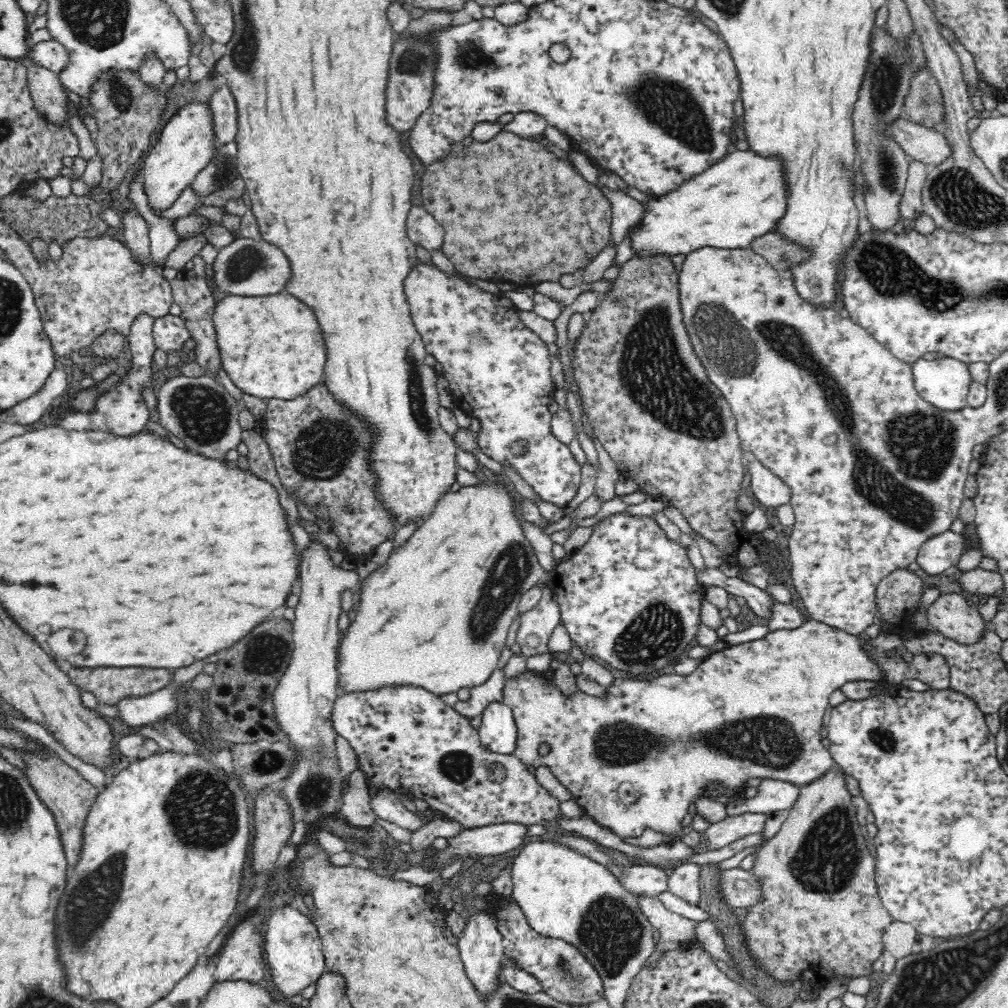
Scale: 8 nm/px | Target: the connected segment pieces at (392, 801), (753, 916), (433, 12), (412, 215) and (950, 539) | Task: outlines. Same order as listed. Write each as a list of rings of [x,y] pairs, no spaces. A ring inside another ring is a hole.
[[[378,788],[376,795],[371,798],[372,809],[378,818],[388,820],[400,828],[406,828],[410,833],[419,832],[430,820],[407,810],[398,800],[397,794],[388,789]]]
[[[832,766],[828,769],[828,772],[824,773],[824,776],[816,777],[816,780],[810,782],[808,785],[799,787],[799,794],[796,800],[796,804],[789,810],[789,816],[784,824],[782,824],[778,834],[773,840],[770,840],[763,848],[762,851],[756,856],[756,862],[754,862],[754,868],[752,872],[760,881],[762,881],[762,899],[764,902],[755,904],[753,908],[747,909],[747,914],[744,916],[742,922],[742,928],[744,930],[744,936],[748,941],[748,947],[754,954],[754,957],[758,957],[760,961],[760,967],[766,969],[768,973],[772,973],[776,979],[780,981],[797,981],[797,984],[801,984],[801,979],[796,977],[802,977],[802,973],[806,970],[806,967],[816,972],[818,969],[819,976],[824,978],[822,971],[828,970],[828,976],[836,977],[838,975],[850,975],[851,977],[866,976],[869,977],[873,972],[872,964],[875,960],[878,960],[883,952],[883,936],[885,928],[888,923],[892,922],[891,915],[885,910],[882,904],[882,899],[879,897],[878,885],[875,879],[875,857],[873,851],[868,847],[867,840],[862,836],[862,830],[860,830],[860,824],[858,823],[858,812],[856,812],[856,806],[854,806],[854,800],[852,800],[852,794],[848,792],[848,786],[846,786],[846,774],[838,766]]]
[[[426,9],[420,18],[409,20],[409,25],[395,35],[391,60],[389,63],[389,80],[387,84],[386,120],[398,131],[410,131],[418,123],[420,116],[432,106],[435,98],[436,70],[440,53],[436,49],[434,36],[436,32],[456,26],[454,10]]]
[[[412,205],[407,214],[407,235],[417,246],[431,252],[440,249],[443,241],[443,226],[422,206]]]
[[[948,530],[940,536],[932,536],[920,547],[916,557],[916,564],[922,572],[930,576],[940,576],[942,572],[947,573],[956,561],[968,550],[978,548],[978,535],[963,536]]]

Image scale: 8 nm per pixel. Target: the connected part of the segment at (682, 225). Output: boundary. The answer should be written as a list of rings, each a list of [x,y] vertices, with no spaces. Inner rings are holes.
[[[737,150],[724,156],[720,164],[716,164],[695,176],[696,180],[688,180],[676,192],[666,196],[650,197],[644,202],[648,207],[646,218],[634,227],[634,249],[640,255],[650,253],[688,254],[704,247],[751,248],[752,242],[770,232],[776,231],[780,220],[788,214],[788,179],[786,179],[786,161],[780,155],[762,156],[752,150]]]

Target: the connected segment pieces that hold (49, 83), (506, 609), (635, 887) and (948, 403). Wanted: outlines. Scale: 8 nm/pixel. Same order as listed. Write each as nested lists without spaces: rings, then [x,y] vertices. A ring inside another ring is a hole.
[[[24,56],[21,61],[27,68],[28,87],[31,89],[38,111],[50,123],[66,123],[67,110],[72,107],[67,89],[61,84],[59,75]]]
[[[481,480],[474,486],[463,486],[456,492],[448,491],[440,496],[435,502],[428,520],[424,520],[416,532],[406,542],[403,542],[396,552],[390,554],[384,566],[378,567],[361,582],[360,602],[356,606],[357,612],[342,636],[338,656],[339,684],[342,685],[343,692],[377,689],[382,685],[414,684],[440,696],[450,694],[450,692],[457,693],[462,688],[471,689],[474,686],[480,686],[492,676],[492,672],[498,666],[500,654],[504,650],[507,634],[514,622],[514,616],[517,613],[516,606],[519,605],[520,598],[534,586],[543,589],[550,585],[550,573],[546,572],[538,563],[536,552],[534,552],[532,544],[528,542],[524,528],[518,520],[517,508],[518,504],[516,504],[516,498],[512,496],[512,490],[508,490],[506,484],[502,484],[502,482]]]
[[[626,863],[620,881],[631,893],[638,896],[657,897],[668,890],[668,870],[656,865]]]
[[[945,357],[910,364],[912,382],[920,398],[941,412],[958,412],[969,406],[967,394],[971,380],[968,366]]]

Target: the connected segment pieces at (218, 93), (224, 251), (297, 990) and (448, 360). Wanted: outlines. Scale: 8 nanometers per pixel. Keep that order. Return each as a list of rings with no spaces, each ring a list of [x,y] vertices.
[[[227,84],[217,88],[209,102],[214,113],[216,148],[220,148],[227,142],[235,141],[238,134],[238,107]]]
[[[236,238],[219,249],[218,258],[212,264],[214,281],[222,293],[237,296],[273,296],[286,292],[286,284],[292,278],[292,265],[286,253],[278,246],[251,238]]]
[[[290,905],[270,910],[265,923],[268,929],[264,936],[264,955],[268,960],[267,968],[270,968],[274,986],[287,998],[301,994],[304,988],[316,983],[327,971],[322,939],[316,925]]]
[[[418,260],[405,276],[403,289],[407,297],[407,302],[409,303],[414,324],[424,344],[427,345],[427,354],[432,355],[444,368],[442,376],[446,378],[450,386],[456,406],[470,417],[476,417],[480,421],[481,428],[477,433],[477,446],[479,446],[484,454],[495,461],[501,464],[510,464],[542,500],[552,502],[552,504],[564,508],[577,494],[581,480],[581,465],[576,464],[569,447],[558,442],[558,440],[552,436],[552,431],[550,431],[549,418],[551,417],[551,413],[548,411],[548,406],[553,402],[553,392],[556,388],[554,382],[552,382],[552,374],[550,373],[550,370],[552,370],[552,360],[550,360],[549,348],[546,342],[544,342],[538,334],[534,334],[534,332],[520,320],[520,310],[514,306],[514,302],[512,302],[506,294],[502,294],[502,292],[487,292],[487,290],[482,289],[480,285],[476,285],[474,281],[470,282],[470,279],[460,271],[448,273],[440,269],[440,267],[434,263],[430,264],[430,262],[420,262]]]

